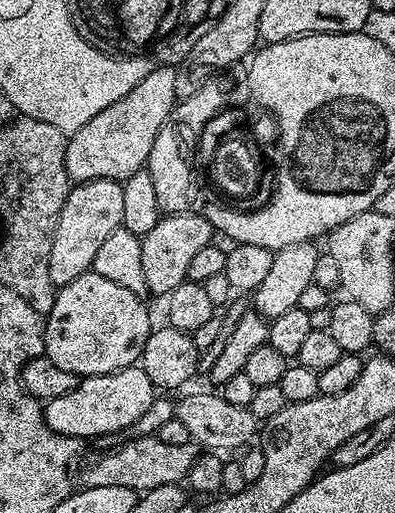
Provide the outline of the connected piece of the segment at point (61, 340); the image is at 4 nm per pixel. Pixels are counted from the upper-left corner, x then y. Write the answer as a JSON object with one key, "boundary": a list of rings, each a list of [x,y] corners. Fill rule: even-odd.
{"boundary":[[[94,272],[77,276],[77,280],[58,287],[53,308],[45,316],[43,348],[46,358],[53,360],[57,368],[65,368],[65,372],[73,372],[84,378],[136,365],[145,348],[145,340],[151,335],[153,323],[147,315],[146,304],[135,293],[134,289],[121,288],[119,282],[105,280],[105,276]]]}

